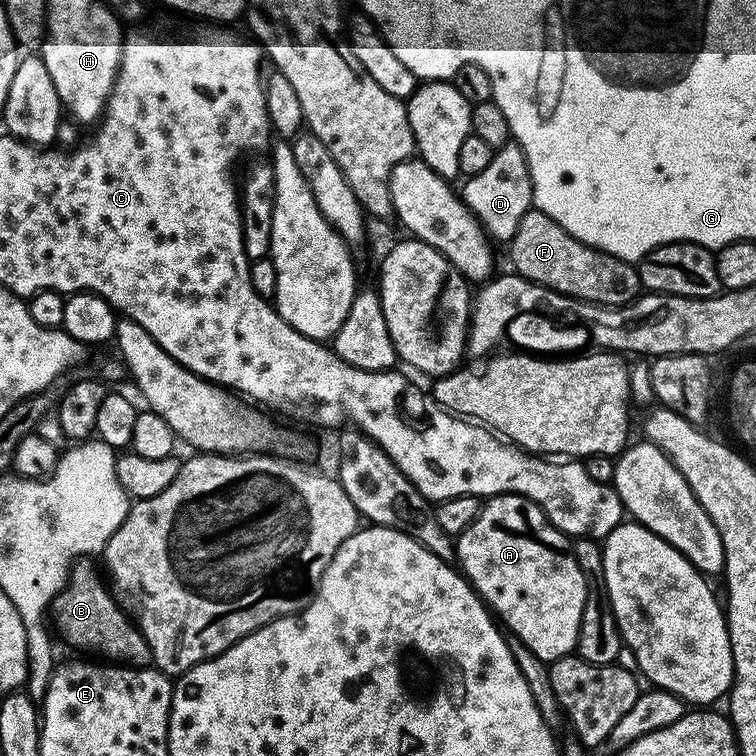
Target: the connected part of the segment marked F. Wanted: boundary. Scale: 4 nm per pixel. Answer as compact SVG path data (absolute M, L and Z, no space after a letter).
M530 211L510 242L512 248L511 266L517 273L543 288L585 300L591 304L619 306L629 304L641 295L639 271L629 261L619 260L597 248L586 246L574 238L554 218L538 211Z

